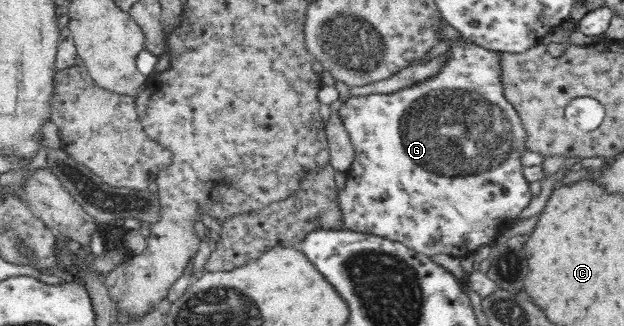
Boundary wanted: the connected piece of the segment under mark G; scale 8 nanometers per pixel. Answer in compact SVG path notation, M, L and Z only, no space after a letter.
M439 18L434 27L438 40L449 45L447 51L443 53L445 61L439 65L437 75L433 75L429 79L421 79L421 81L417 81L409 87L397 89L393 93L355 95L355 97L349 97L341 105L339 115L353 146L354 154L353 163L351 163L351 167L346 173L347 181L345 181L343 189L336 191L335 200L340 211L342 225L347 230L374 233L389 238L391 241L403 243L403 245L429 257L445 253L445 255L464 258L473 254L479 247L493 243L500 233L505 233L508 225L511 225L512 221L517 219L517 215L529 205L529 201L532 199L529 183L521 171L521 155L527 150L527 132L523 122L521 122L520 113L516 111L516 107L508 101L504 93L505 89L501 79L503 76L502 52L476 45L466 39L463 34L457 32L457 29L454 29L443 18Z

